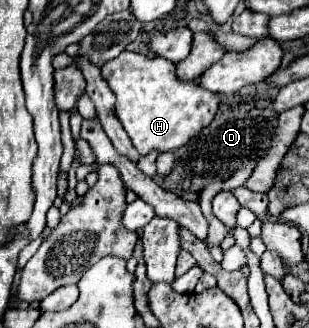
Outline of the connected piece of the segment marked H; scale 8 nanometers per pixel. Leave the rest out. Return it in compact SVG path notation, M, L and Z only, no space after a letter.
M123 50L117 58L101 66L103 78L117 94L117 118L141 156L149 154L153 148L169 152L185 146L193 136L211 124L219 110L221 94L199 86L195 80L181 80L175 70L177 64L167 58L149 58L129 50Z

